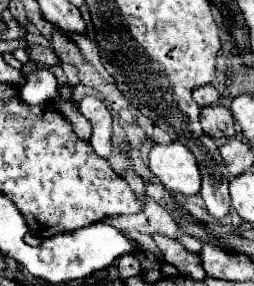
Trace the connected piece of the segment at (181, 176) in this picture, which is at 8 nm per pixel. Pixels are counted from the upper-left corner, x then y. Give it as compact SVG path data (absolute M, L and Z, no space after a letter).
M179 142L153 144L149 152L149 170L165 188L177 194L193 196L201 188L197 160L191 150Z

